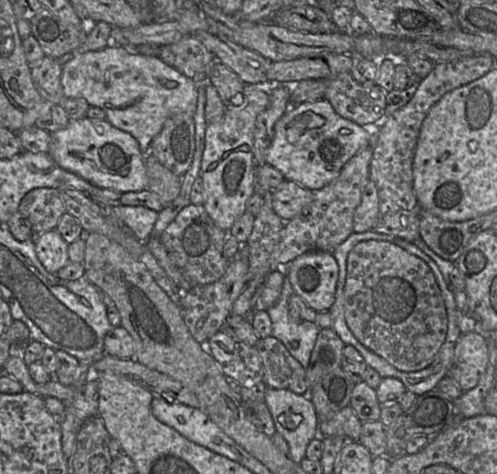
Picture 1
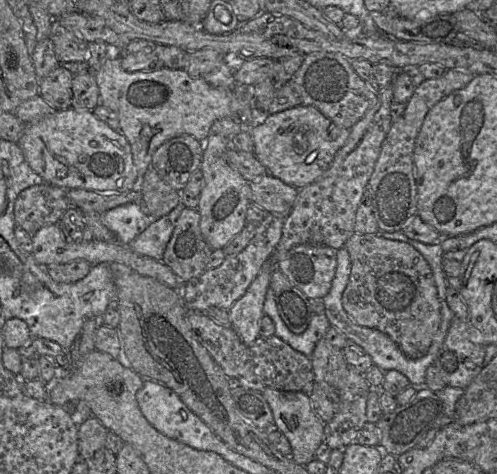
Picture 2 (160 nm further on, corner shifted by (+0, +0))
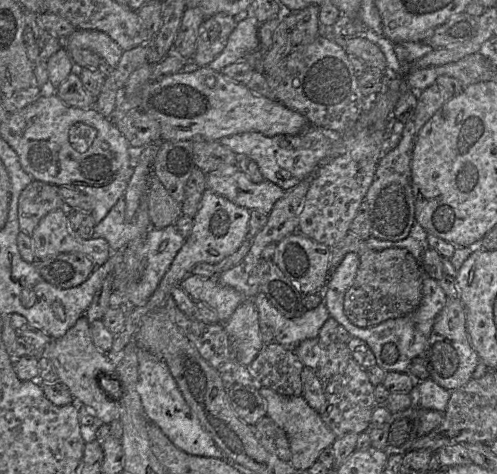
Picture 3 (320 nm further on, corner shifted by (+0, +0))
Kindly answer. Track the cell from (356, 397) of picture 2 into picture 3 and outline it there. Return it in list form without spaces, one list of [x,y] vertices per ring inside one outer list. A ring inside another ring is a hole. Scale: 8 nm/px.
[[[316,337],[303,340],[293,350],[304,366],[311,368],[322,383],[325,403],[318,412],[336,437],[368,431],[371,415],[376,406],[374,386],[366,371],[354,360],[347,344],[336,341],[324,345]]]

